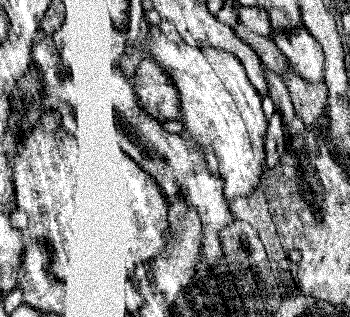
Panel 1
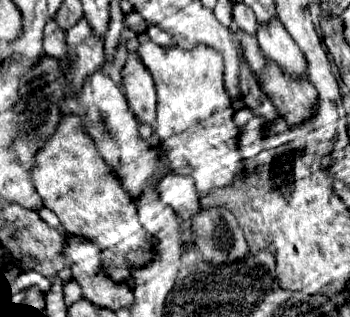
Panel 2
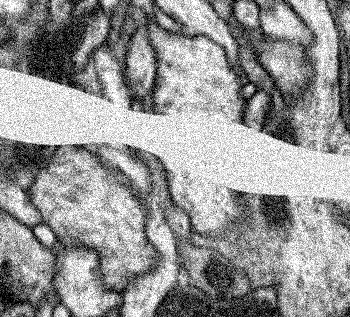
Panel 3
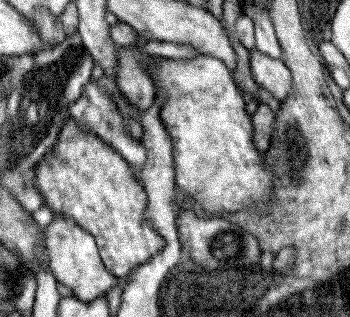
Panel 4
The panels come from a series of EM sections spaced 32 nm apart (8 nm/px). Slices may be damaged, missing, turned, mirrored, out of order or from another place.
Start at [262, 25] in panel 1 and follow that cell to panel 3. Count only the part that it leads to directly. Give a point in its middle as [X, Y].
[245, 11]

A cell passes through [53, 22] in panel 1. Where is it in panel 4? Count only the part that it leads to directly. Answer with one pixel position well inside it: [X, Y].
[71, 19]

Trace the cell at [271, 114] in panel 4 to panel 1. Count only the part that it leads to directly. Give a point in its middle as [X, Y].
[275, 143]

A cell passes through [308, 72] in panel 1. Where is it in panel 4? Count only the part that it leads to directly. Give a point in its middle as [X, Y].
[266, 40]

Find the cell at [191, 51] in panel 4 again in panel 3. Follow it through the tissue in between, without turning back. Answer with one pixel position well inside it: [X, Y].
[167, 23]

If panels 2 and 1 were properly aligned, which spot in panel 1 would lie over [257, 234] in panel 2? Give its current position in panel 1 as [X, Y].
[282, 244]

